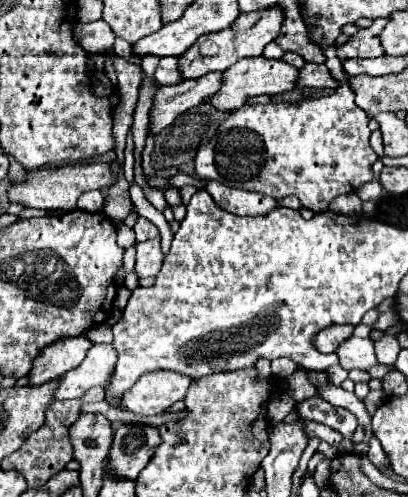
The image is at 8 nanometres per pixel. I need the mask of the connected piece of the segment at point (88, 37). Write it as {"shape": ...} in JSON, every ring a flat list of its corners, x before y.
{"shape":[[105,20,75,24,75,38,89,54,97,54,103,50,111,50,115,42,115,34]]}

